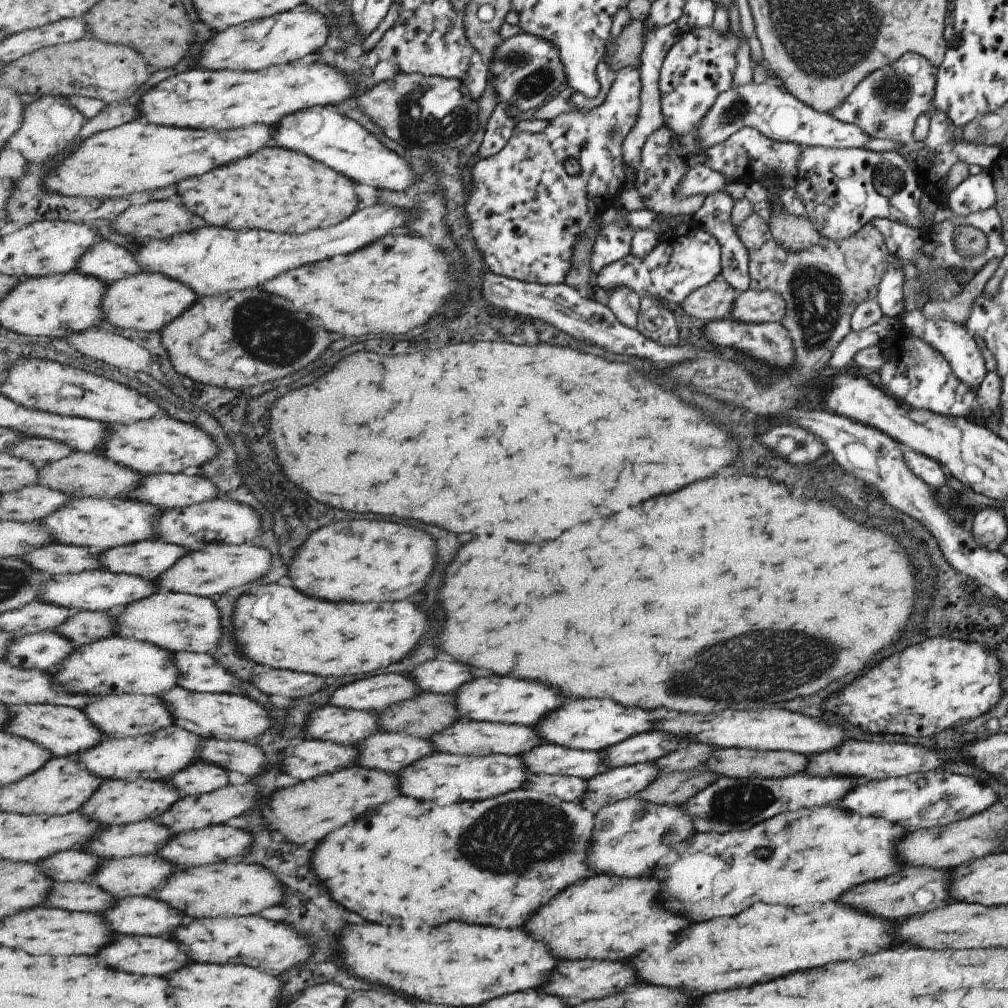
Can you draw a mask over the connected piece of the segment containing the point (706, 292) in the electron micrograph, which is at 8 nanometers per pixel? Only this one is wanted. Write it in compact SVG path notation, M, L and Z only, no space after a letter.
M715 278L705 286L696 288L679 304L685 314L709 321L728 318L732 300L737 295L723 278Z

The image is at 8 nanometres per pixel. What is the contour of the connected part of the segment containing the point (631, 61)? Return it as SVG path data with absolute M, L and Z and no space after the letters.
M632 20L622 33L610 44L606 53L606 63L614 71L626 66L641 66L642 52L646 41L645 24L640 20Z

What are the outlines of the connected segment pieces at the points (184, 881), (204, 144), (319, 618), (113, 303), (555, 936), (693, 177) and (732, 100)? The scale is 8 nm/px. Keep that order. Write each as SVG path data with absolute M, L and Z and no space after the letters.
M243 860L225 861L209 866L179 867L177 874L153 894L167 904L173 904L189 919L215 918L215 916L249 916L263 908L277 906L283 900L283 888L273 872L259 864L244 863Z
M143 119L107 129L85 139L67 155L55 172L46 176L44 185L50 193L64 197L92 199L123 199L135 192L167 188L183 178L199 176L217 166L231 164L245 156L255 154L274 138L276 126L257 124L241 130L187 130L149 124Z
M261 584L238 598L232 614L233 647L246 658L273 668L289 668L317 676L371 674L403 660L431 628L413 600L385 604L325 602L305 596L293 586Z
M139 273L118 280L106 288L102 298L105 325L160 332L169 323L181 316L191 305L197 304L198 294L186 284L161 273Z
M585 878L543 904L523 932L539 936L565 960L629 960L641 950L653 948L659 940L669 942L687 926L681 916L657 904L657 890L659 882L655 878Z
M697 165L685 172L682 181L676 188L676 194L679 197L690 197L693 195L703 195L707 197L712 193L723 190L724 186L731 182L731 178L725 179L722 174L710 168Z
M751 81L728 88L715 98L710 110L703 115L702 123L698 124L697 144L703 150L712 147L723 142L741 127L751 127L771 140L795 143L801 147L859 148L873 139L863 132L862 128L851 122L838 121L830 114L818 113L805 106L781 86L755 84Z

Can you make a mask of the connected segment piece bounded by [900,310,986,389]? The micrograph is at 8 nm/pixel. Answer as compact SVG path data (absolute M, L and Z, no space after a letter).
M921 310L902 314L900 321L901 326L905 327L911 333L911 336L926 342L937 353L943 356L957 380L960 380L971 389L976 389L982 383L986 373L985 364L983 363L979 349L965 329L953 322L949 322L949 320L925 320Z

